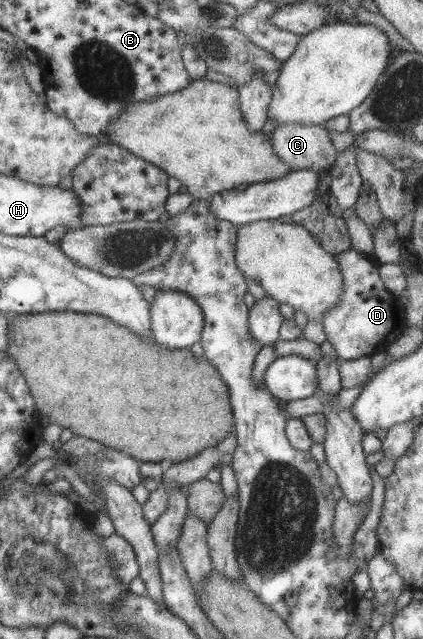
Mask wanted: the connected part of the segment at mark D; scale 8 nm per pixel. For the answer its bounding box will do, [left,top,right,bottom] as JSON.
[321,247,407,361]

